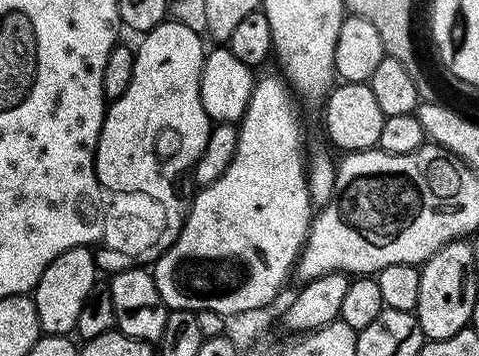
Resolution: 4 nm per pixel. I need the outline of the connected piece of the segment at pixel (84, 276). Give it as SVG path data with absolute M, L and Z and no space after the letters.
M92 247L72 248L63 250L47 270L39 278L35 291L32 293L35 310L39 310L41 331L47 336L69 336L79 322L79 310L87 302L87 298L98 287L99 269L97 258Z

